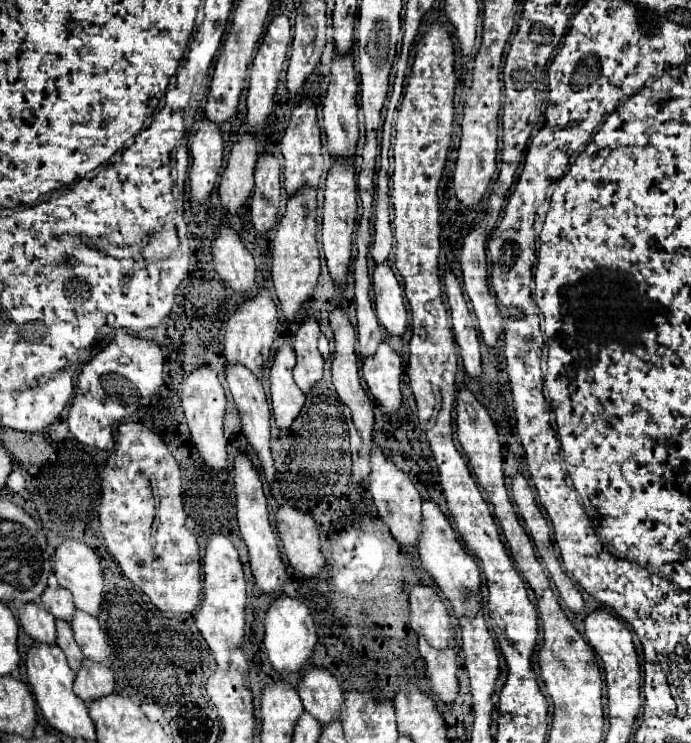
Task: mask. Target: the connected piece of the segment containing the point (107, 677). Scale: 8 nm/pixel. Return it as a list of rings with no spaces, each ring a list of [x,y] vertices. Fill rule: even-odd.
[[[83,658],[81,668],[75,672],[73,690],[85,702],[115,692],[115,678],[111,668],[107,668],[101,662]]]

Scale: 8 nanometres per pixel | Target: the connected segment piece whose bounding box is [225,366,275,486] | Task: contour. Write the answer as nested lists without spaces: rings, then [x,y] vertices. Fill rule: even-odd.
[[[227,366],[225,370],[227,382],[229,382],[229,390],[235,398],[239,416],[241,416],[241,432],[247,438],[247,442],[251,444],[251,448],[255,450],[255,454],[261,460],[261,468],[265,474],[265,482],[267,486],[273,486],[275,480],[275,466],[273,466],[273,456],[271,456],[271,448],[269,448],[269,434],[271,434],[271,410],[263,392],[263,386],[257,382],[257,378],[243,366]]]

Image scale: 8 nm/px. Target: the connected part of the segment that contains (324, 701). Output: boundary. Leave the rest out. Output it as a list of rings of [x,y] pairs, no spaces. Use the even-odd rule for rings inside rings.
[[[307,668],[299,684],[299,696],[305,710],[321,724],[327,726],[343,716],[343,692],[329,670]]]

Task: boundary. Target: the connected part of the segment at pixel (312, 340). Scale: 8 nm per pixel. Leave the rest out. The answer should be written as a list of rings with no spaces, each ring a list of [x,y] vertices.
[[[307,316],[303,320],[303,324],[299,326],[297,334],[295,334],[295,354],[297,354],[297,366],[293,370],[295,382],[301,388],[303,394],[311,394],[313,386],[319,386],[323,380],[323,366],[325,360],[317,350],[317,340],[321,336],[319,324],[315,320],[315,316]]]

